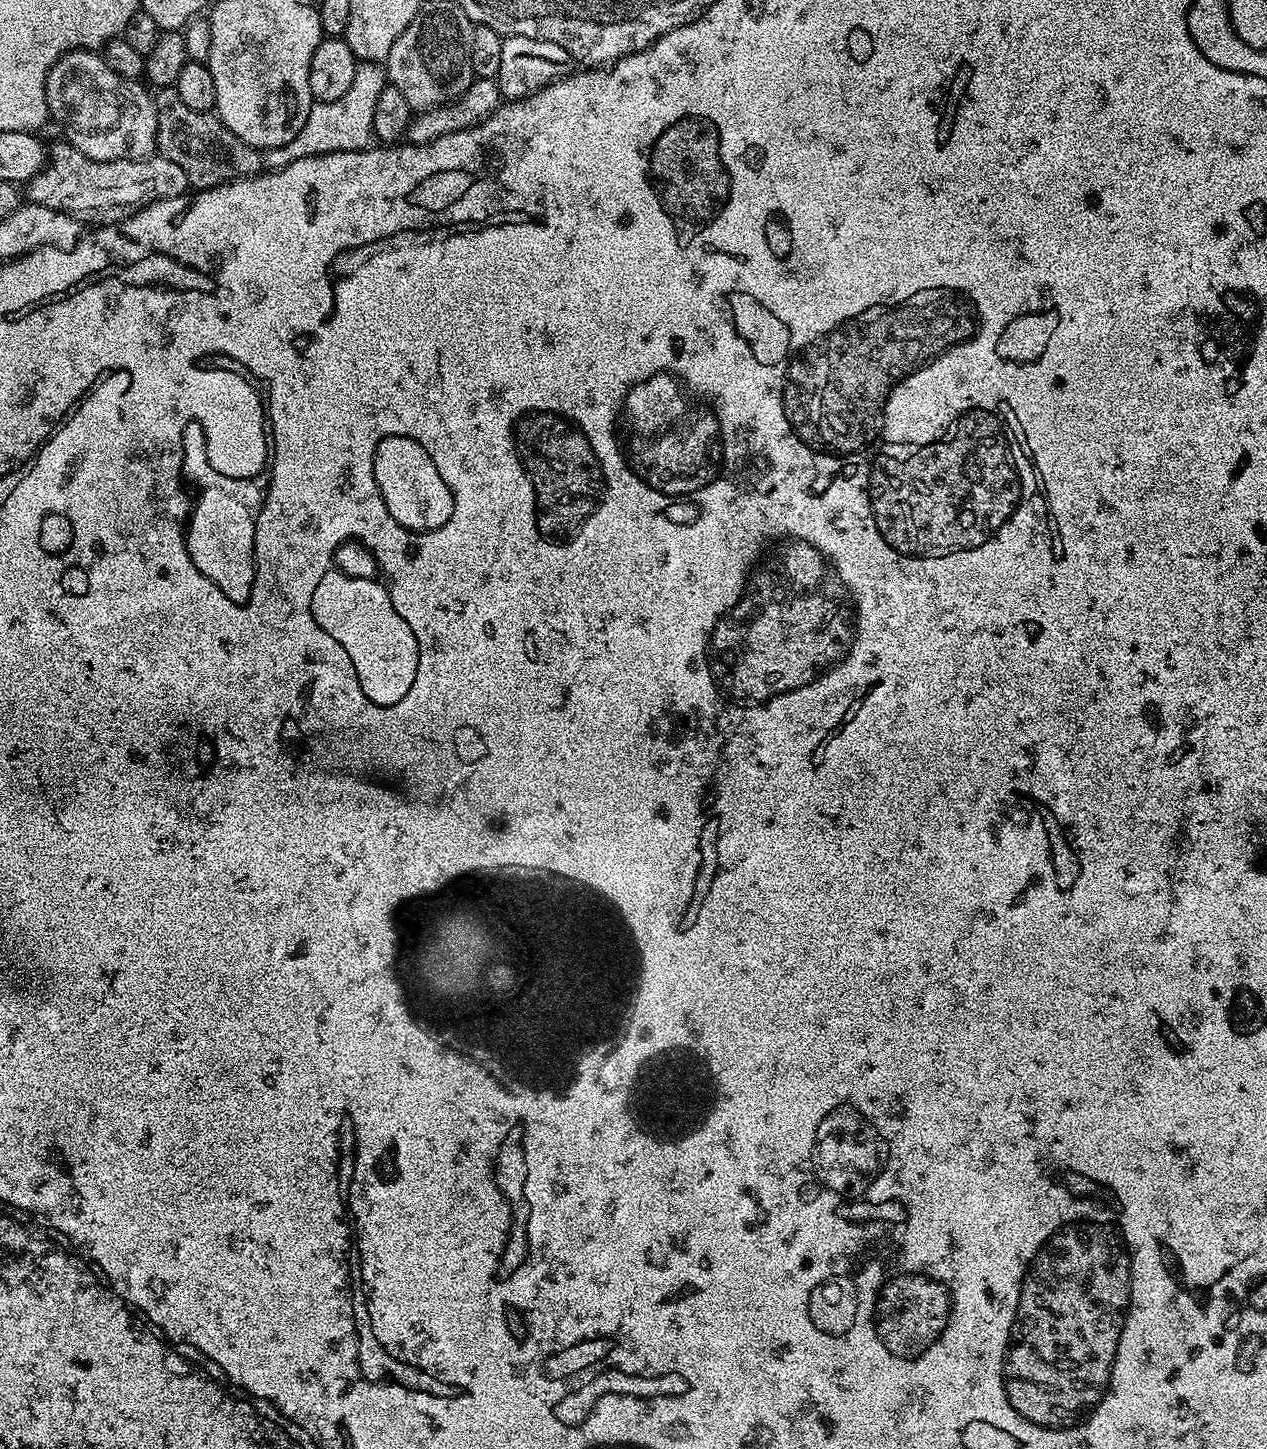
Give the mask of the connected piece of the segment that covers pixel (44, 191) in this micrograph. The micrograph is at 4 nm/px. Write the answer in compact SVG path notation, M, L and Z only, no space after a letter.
M59 143L53 148L51 145L43 170L27 181L27 199L38 206L50 206L50 210L85 218L99 212L116 212L119 208L135 210L154 200L169 200L189 191L184 171L165 156L153 154L143 160L95 160L86 158L86 154L70 143Z

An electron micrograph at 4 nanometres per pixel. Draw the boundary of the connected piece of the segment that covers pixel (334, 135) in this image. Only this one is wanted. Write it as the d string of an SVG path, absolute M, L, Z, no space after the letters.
M360 62L356 65L354 82L350 82L350 90L342 94L334 102L325 104L313 103L310 114L306 118L306 126L286 142L286 146L265 148L262 152L262 164L265 169L275 170L290 166L300 158L334 154L335 152L362 152L373 143L372 127L374 126L374 110L378 106L378 96L382 94L386 83L386 68L383 63L369 64Z

